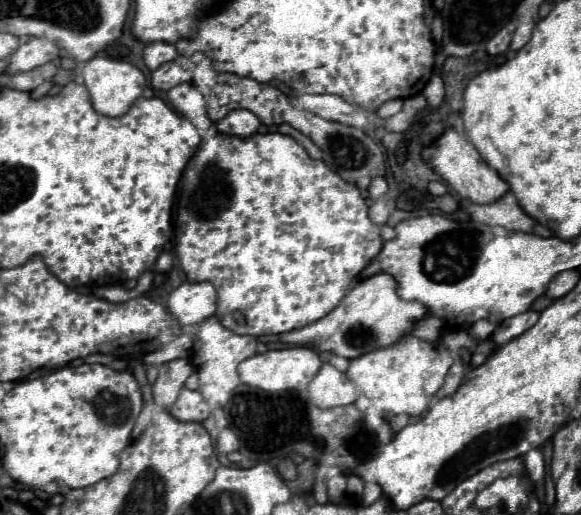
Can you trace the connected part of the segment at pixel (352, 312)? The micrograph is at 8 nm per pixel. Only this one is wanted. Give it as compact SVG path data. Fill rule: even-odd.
M377 273L373 277L361 279L347 297L323 319L305 325L295 331L287 331L281 335L283 343L289 345L315 345L321 351L331 351L347 359L361 357L373 349L383 349L385 345L393 345L393 341L401 341L403 335L409 335L417 323L429 317L429 309L419 301L403 301L397 297L397 281L389 277L389 273Z

